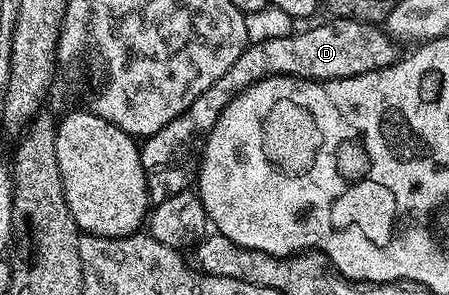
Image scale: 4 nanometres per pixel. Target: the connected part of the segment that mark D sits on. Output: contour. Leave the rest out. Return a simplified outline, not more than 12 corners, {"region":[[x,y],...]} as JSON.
{"region":[[333,19],[250,42],[140,144],[150,200],[190,190],[225,104],[272,75],[346,79],[399,58],[376,23]]}

